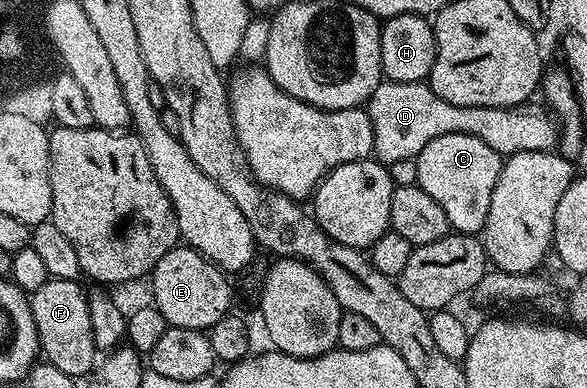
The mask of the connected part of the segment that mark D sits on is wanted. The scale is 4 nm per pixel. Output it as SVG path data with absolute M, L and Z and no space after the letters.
M383 81L375 93L371 93L367 110L373 130L373 155L386 165L416 159L423 145L431 145L435 137L443 137L447 133L467 133L471 137L479 137L479 141L491 145L491 149L503 157L515 153L551 151L559 143L558 120L540 102L530 101L519 107L451 105L451 101L443 101L443 97L439 97L439 93L435 93L425 81Z

